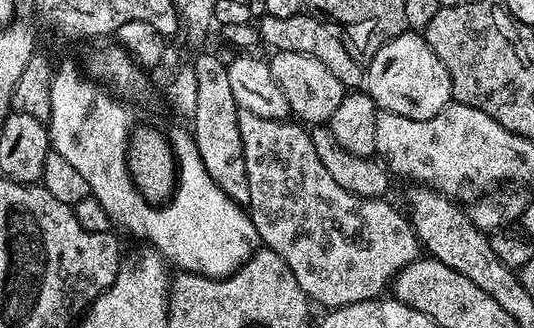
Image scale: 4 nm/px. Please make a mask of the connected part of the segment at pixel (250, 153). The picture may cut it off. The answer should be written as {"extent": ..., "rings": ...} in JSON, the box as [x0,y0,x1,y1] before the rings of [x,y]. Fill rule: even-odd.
{"extent":[238,111,420,310],"rings":[[[239,111],[238,120],[240,139],[243,143],[244,159],[245,165],[247,167],[249,193],[251,195],[250,203],[248,205],[248,211],[250,213],[250,217],[252,218],[252,222],[256,226],[256,230],[258,231],[258,239],[263,245],[265,245],[265,247],[271,248],[271,250],[274,252],[278,252],[280,254],[280,258],[284,258],[284,262],[288,262],[288,270],[292,270],[292,274],[296,274],[296,282],[300,282],[300,290],[304,290],[304,294],[307,296],[307,298],[313,301],[315,305],[323,304],[323,309],[333,310],[336,308],[343,308],[345,304],[355,304],[356,302],[364,302],[365,300],[377,300],[383,295],[383,293],[385,293],[382,292],[385,290],[385,288],[387,291],[387,289],[391,287],[393,278],[396,273],[398,273],[400,270],[404,270],[404,268],[408,266],[412,261],[419,259],[420,245],[418,243],[418,235],[414,233],[414,227],[410,225],[409,219],[407,219],[407,217],[403,215],[401,211],[399,211],[400,213],[398,213],[397,210],[389,204],[389,199],[379,198],[377,200],[373,200],[372,198],[364,198],[363,196],[357,196],[356,194],[352,194],[348,190],[344,190],[344,186],[339,186],[339,184],[337,184],[336,181],[332,179],[332,174],[328,174],[328,170],[324,170],[324,162],[320,162],[320,157],[316,155],[316,150],[312,146],[312,138],[310,137],[310,133],[305,127],[303,127],[301,123],[293,122],[294,124],[290,124],[291,121],[289,119],[269,120],[268,118],[260,118],[260,114],[252,114],[251,112],[243,111]]]}

